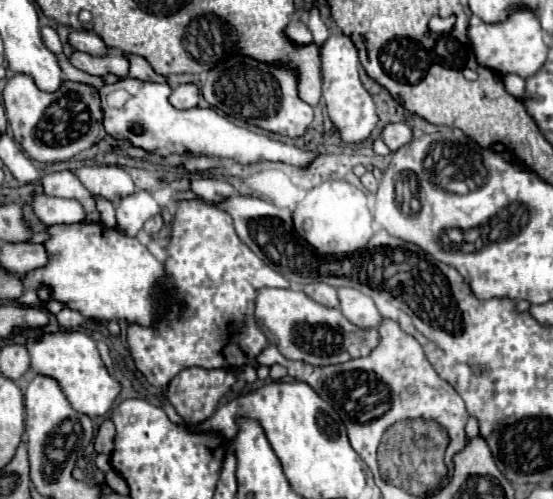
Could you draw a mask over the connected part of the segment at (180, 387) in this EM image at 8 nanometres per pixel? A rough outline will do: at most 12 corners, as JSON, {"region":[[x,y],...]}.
{"region":[[186,368],[168,400],[186,424],[208,420],[236,376]]}

